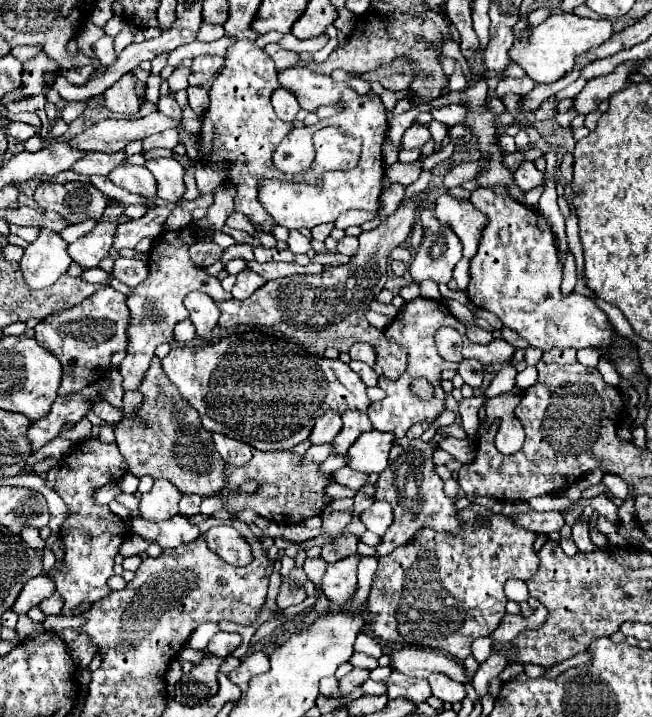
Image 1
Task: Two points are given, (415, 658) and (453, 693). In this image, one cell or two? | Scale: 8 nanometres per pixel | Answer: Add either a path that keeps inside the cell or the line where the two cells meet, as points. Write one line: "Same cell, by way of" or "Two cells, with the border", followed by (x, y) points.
Two cells, with the border (427, 679), (432, 673), (443, 673), (446, 677), (449, 677), (454, 681), (460, 682), (461, 684), (465, 684)

